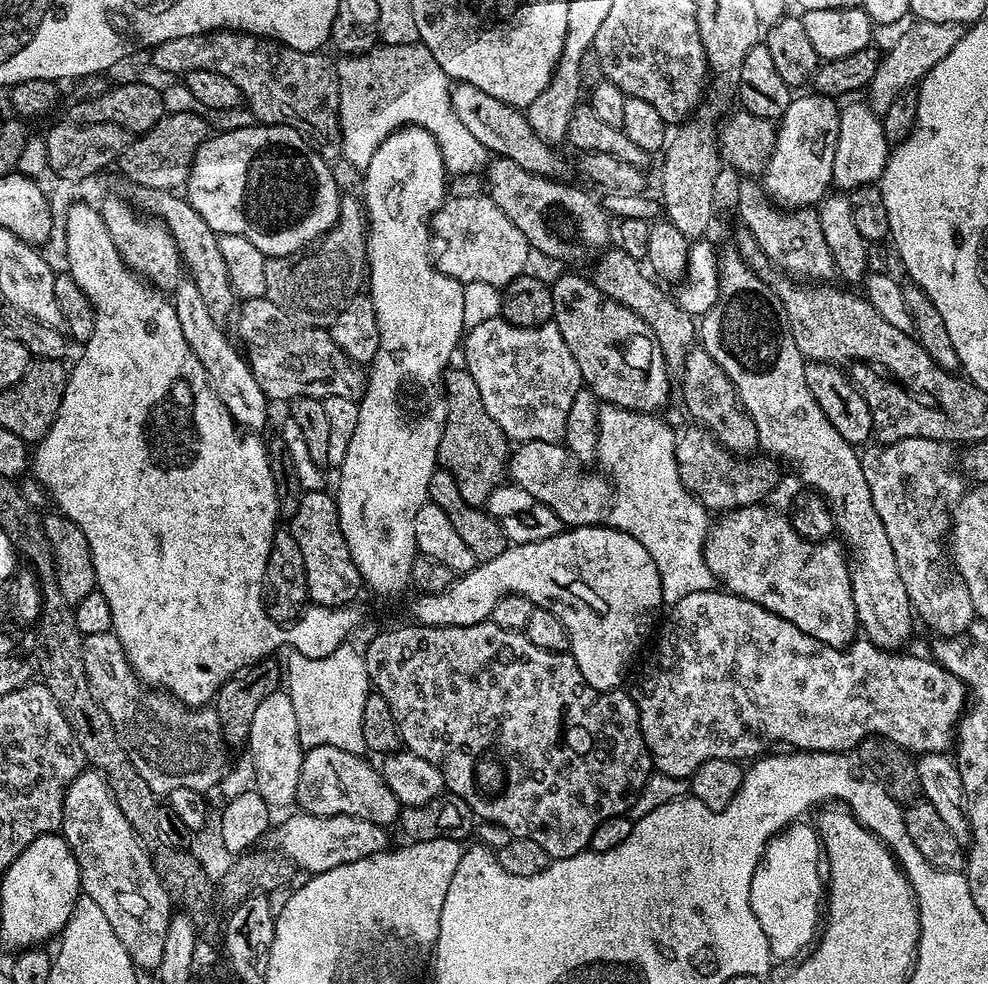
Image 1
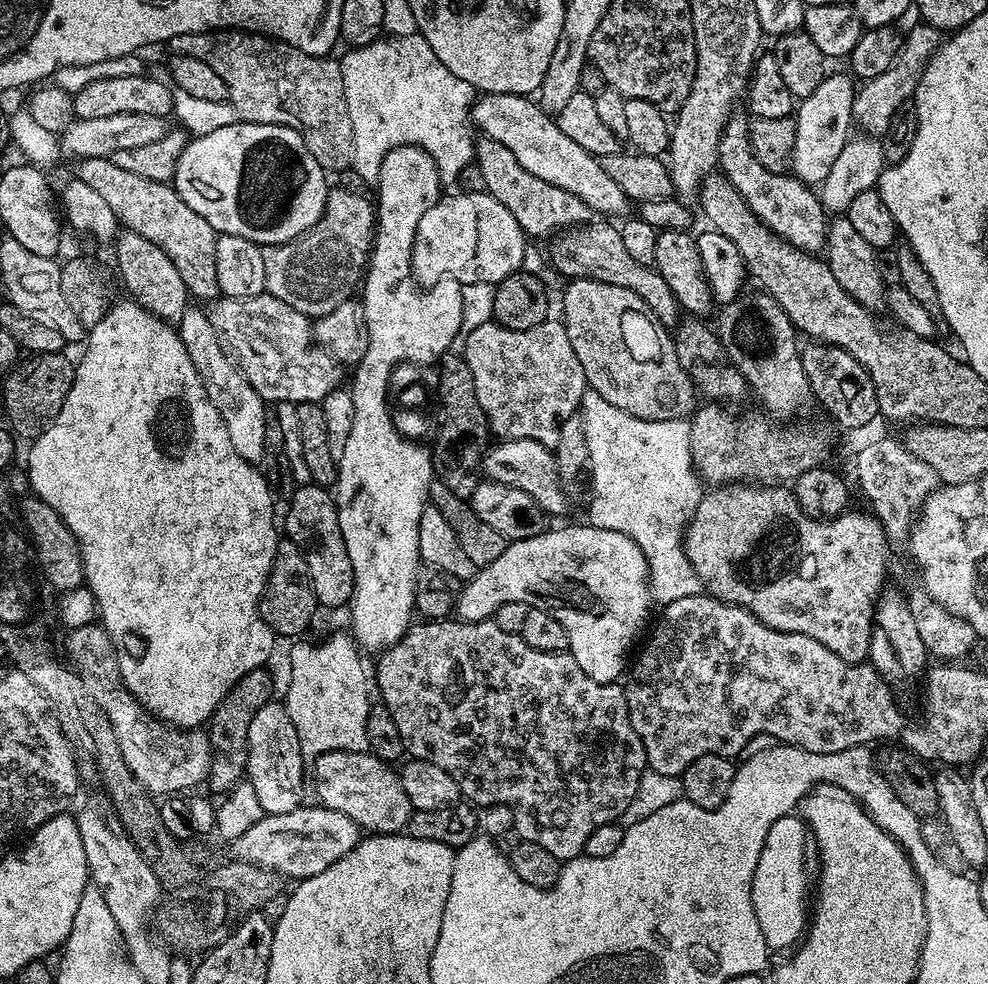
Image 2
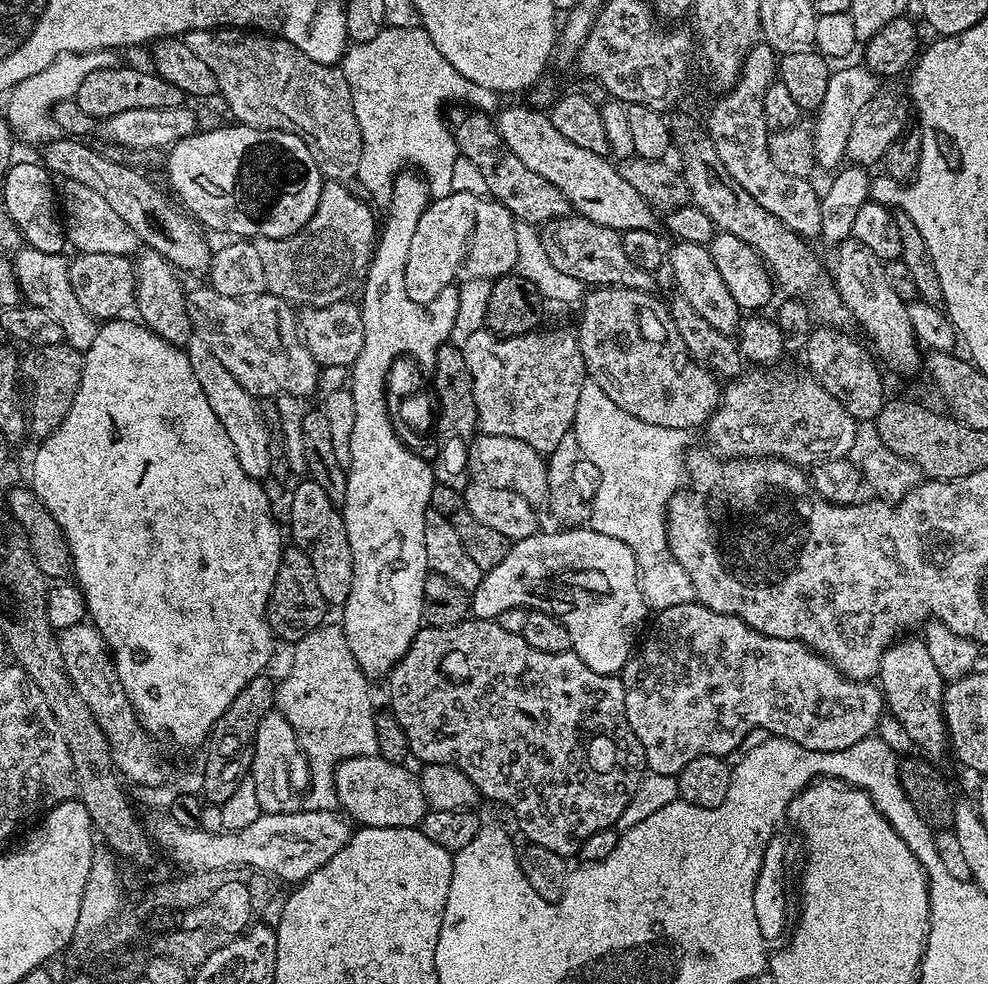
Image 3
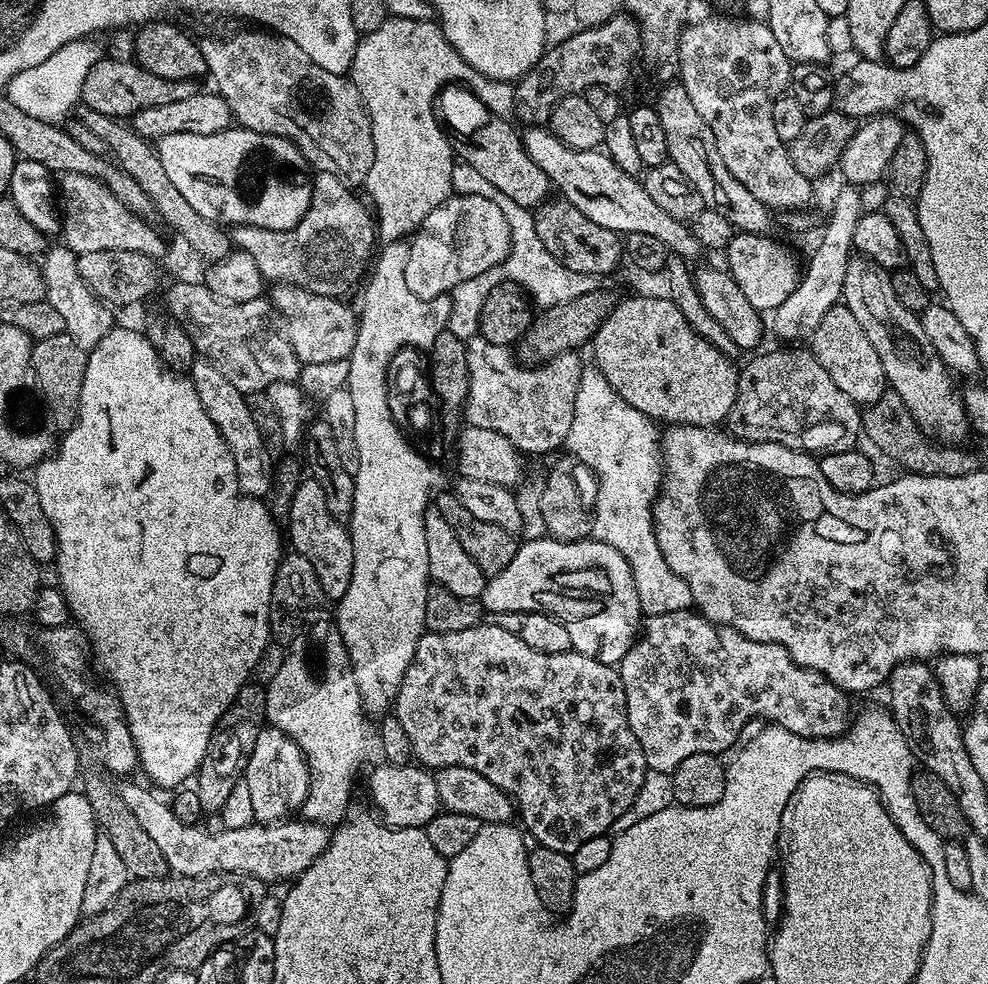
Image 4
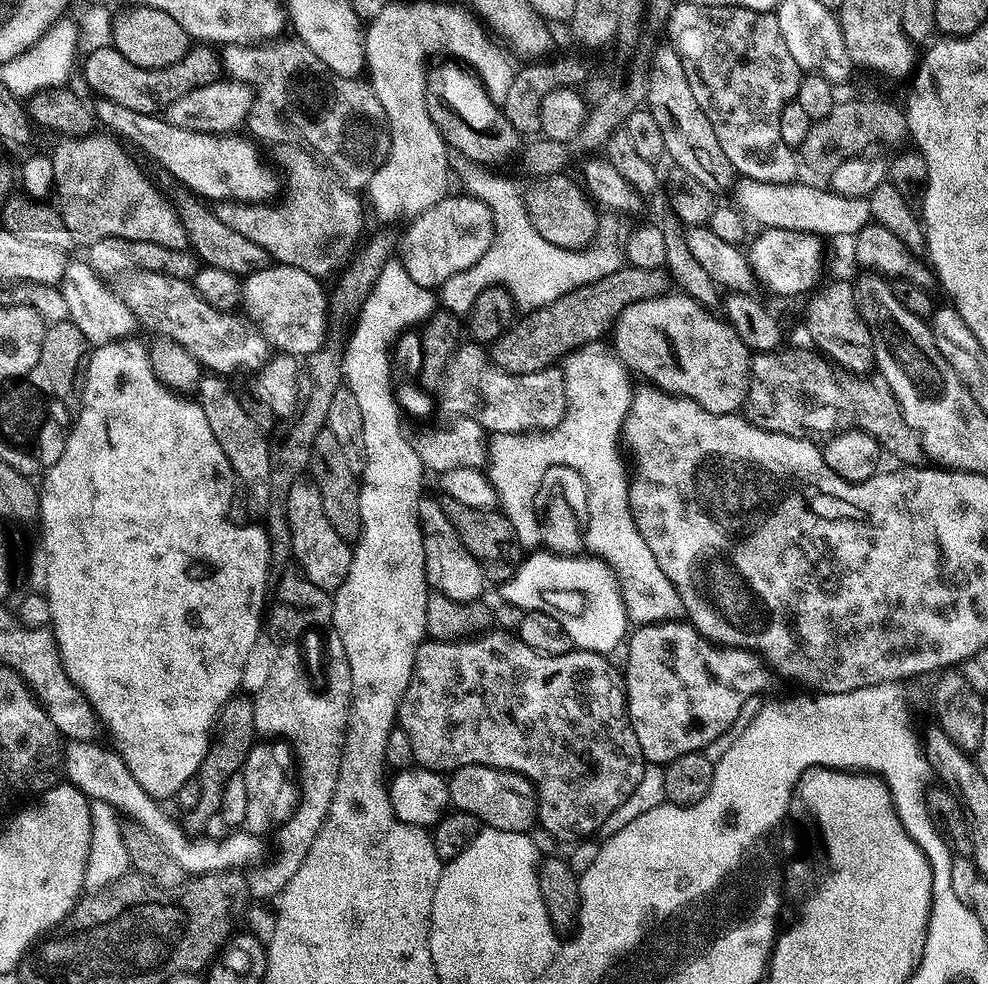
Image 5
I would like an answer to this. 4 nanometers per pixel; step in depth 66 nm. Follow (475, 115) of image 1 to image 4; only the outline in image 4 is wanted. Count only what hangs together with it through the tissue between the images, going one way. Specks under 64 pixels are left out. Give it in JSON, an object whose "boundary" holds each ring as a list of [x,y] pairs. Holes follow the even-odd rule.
{"boundary":[[[548,126],[525,127],[522,132],[522,139],[526,154],[530,154],[530,158],[534,163],[544,171],[549,185],[555,191],[557,188],[560,191],[557,193],[563,199],[570,201],[574,206],[578,206],[578,210],[582,210],[582,214],[586,214],[586,218],[590,218],[590,222],[598,222],[598,226],[606,226],[606,230],[617,234],[627,234],[629,232],[654,234],[654,238],[658,238],[658,242],[666,245],[669,253],[676,256],[693,258],[692,256],[702,252],[701,244],[693,232],[690,231],[689,225],[678,218],[670,218],[670,214],[666,214],[666,210],[662,210],[662,206],[657,206],[654,198],[650,198],[650,194],[646,194],[643,183],[633,173],[623,172],[610,159],[607,152],[603,150],[578,150],[566,146]]]}

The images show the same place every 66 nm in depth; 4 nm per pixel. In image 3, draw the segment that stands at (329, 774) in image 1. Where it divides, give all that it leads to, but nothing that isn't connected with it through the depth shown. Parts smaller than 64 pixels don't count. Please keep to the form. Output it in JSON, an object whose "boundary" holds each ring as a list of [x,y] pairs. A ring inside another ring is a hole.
{"boundary":[[[378,754],[344,760],[336,770],[336,793],[340,799],[340,808],[353,821],[356,819],[357,825],[365,828],[417,827],[429,806],[422,794],[417,773],[408,770],[403,764],[386,762],[386,758]]]}

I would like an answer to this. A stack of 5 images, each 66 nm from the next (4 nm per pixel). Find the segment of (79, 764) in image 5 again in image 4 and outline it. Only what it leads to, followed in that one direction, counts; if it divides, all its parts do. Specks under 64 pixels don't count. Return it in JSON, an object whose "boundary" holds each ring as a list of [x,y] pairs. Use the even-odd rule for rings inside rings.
{"boundary":[[[140,784],[123,785],[120,797],[130,806],[148,837],[162,850],[169,869],[177,876],[243,873],[265,882],[291,881],[301,876],[328,848],[329,829],[303,818],[289,818],[279,824],[253,822],[242,829],[224,828],[222,834],[214,834],[199,823],[183,821],[167,799],[155,796],[160,794],[148,788]]]}

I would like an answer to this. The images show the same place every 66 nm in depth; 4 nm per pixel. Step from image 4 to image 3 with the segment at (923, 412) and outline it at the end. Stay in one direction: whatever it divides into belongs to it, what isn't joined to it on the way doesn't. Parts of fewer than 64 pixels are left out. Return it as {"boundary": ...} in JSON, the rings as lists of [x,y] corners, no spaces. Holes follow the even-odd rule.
{"boundary":[[[851,238],[842,241],[834,254],[834,279],[838,294],[850,310],[852,320],[860,323],[865,334],[872,339],[875,355],[904,376],[914,375],[919,368],[921,371],[922,352],[920,356],[919,350],[922,345],[916,339],[914,326],[910,326],[906,302],[898,298],[898,294],[894,294],[894,289],[886,283],[885,261],[880,260],[878,254],[870,254],[870,249],[863,242]]]}

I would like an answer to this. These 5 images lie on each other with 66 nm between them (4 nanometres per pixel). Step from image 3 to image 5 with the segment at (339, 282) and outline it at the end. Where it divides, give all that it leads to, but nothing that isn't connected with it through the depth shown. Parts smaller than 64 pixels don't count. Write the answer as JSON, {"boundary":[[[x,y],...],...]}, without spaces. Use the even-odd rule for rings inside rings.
{"boundary":[[[303,147],[285,149],[284,166],[291,186],[288,204],[268,208],[272,206],[224,202],[219,205],[218,214],[230,230],[238,230],[238,234],[250,238],[250,242],[260,246],[275,263],[296,266],[317,278],[325,278],[331,272],[339,273],[353,259],[364,232],[364,208],[356,197],[359,195],[353,189],[345,188]]]}

